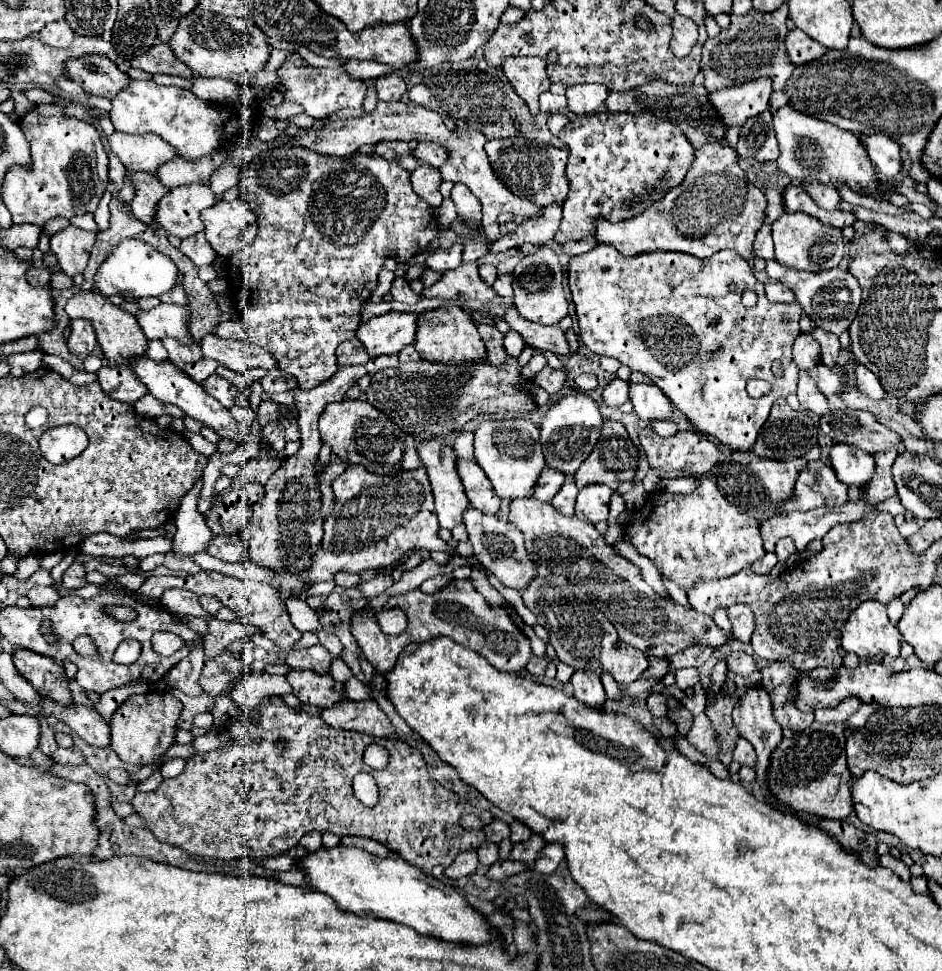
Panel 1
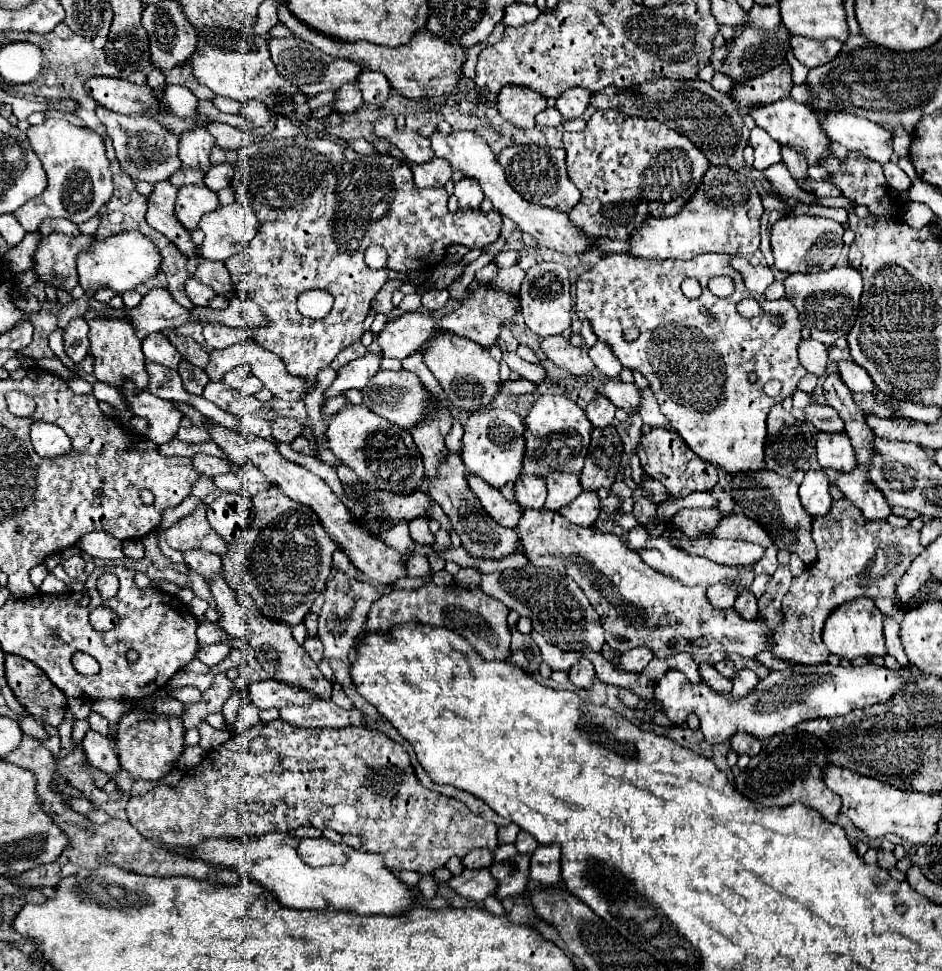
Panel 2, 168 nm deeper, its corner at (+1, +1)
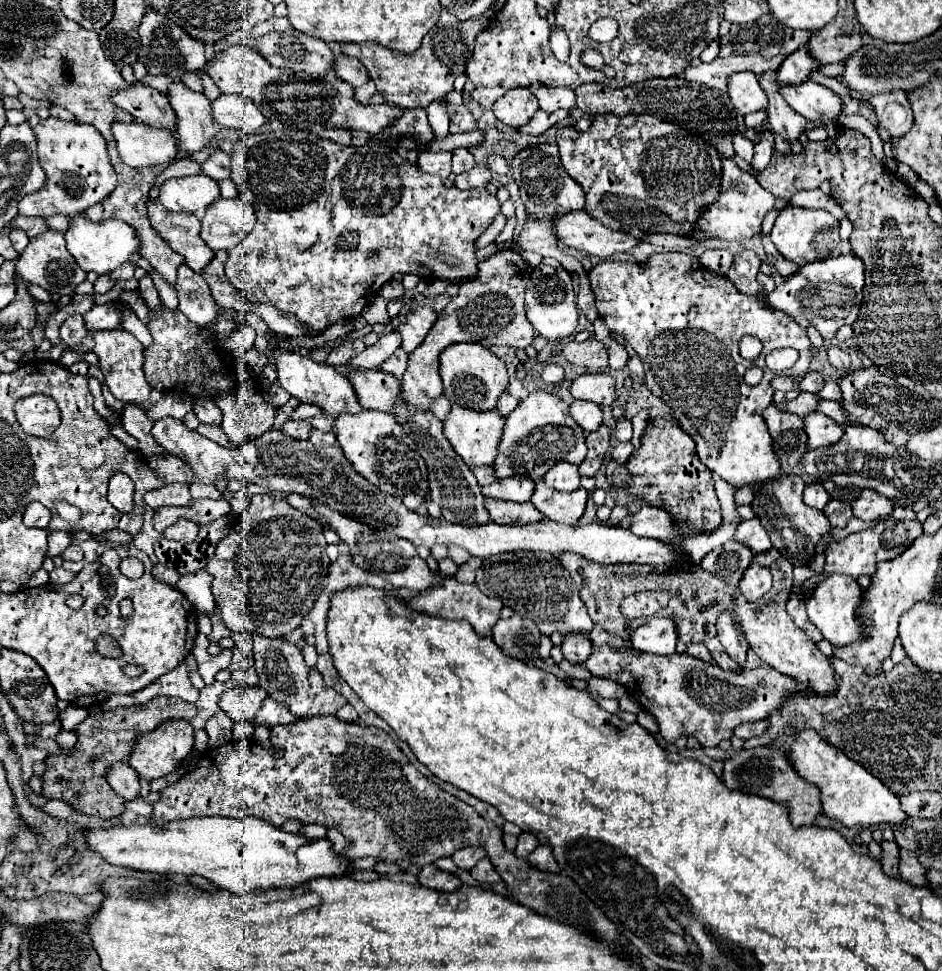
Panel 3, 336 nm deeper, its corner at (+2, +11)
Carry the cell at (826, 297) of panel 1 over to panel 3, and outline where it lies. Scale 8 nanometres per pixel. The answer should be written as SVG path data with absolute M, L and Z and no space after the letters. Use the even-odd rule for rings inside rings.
M845 254L805 264L795 274L787 276L771 294L767 294L767 300L769 304L773 304L773 308L789 312L789 316L805 316L825 340L833 340L841 326L853 324L857 320L861 296L863 296L861 258L857 258L855 254Z

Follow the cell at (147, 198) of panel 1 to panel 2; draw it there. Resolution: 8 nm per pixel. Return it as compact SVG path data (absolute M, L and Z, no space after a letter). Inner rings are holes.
M168 180L158 182L154 192L148 198L148 212L146 212L146 222L164 234L184 256L198 258L200 248L192 242L190 232L178 222L174 214L174 202L176 202L176 186L172 186Z

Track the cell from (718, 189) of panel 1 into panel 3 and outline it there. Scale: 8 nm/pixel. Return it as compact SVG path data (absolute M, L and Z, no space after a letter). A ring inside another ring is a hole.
M723 160L723 176L719 186L719 198L713 204L707 204L701 208L699 218L695 220L695 228L689 234L683 234L683 238L689 238L693 242L707 242L707 240L731 240L731 242L743 242L757 234L761 234L761 222L769 210L781 210L787 206L785 200L773 196L767 192L755 176L741 170L733 160Z

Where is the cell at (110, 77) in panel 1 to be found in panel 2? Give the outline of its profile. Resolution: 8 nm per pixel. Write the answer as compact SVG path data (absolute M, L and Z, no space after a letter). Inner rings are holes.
M90 78L86 82L88 94L102 106L118 114L158 112L158 100L150 86L138 86L120 78Z

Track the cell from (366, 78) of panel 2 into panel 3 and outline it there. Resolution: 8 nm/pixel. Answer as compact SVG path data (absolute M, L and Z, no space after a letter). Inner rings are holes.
M335 52L335 72L341 80L349 82L353 88L363 86L369 82L369 72L361 64L361 60L345 56L341 52Z

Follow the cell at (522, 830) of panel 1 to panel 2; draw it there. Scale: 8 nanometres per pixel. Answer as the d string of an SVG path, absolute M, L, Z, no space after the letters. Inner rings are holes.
M520 832L518 834L518 840L516 840L516 848L518 848L520 854L532 854L538 848L538 842L530 834Z

